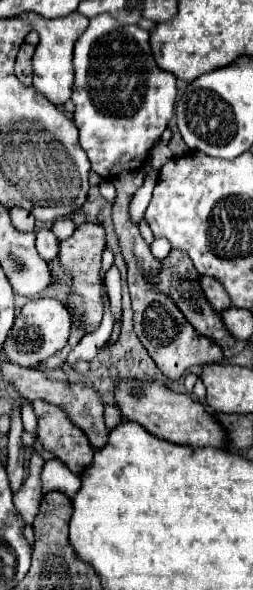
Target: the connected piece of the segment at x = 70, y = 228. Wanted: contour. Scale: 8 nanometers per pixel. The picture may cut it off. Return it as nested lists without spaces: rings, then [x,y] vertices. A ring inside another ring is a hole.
[[[69,217],[63,218],[63,220],[59,220],[59,222],[53,224],[53,232],[57,234],[59,240],[65,240],[65,238],[71,236],[75,229],[76,225]]]

